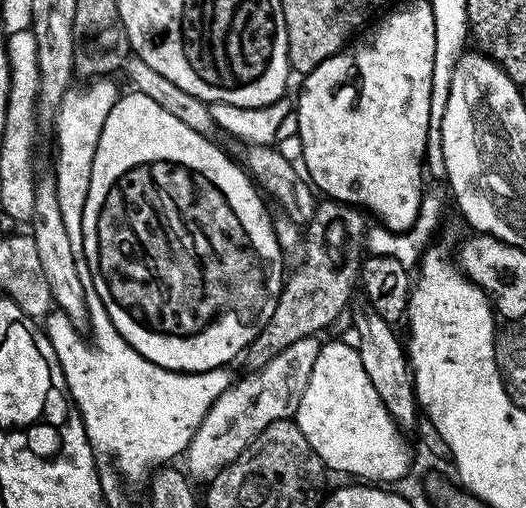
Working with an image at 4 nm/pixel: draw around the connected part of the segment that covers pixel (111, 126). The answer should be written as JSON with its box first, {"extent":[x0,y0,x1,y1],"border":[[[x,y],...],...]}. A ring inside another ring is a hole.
{"extent":[81,90,285,372],"border":[[[127,90],[120,95],[113,110],[109,110],[105,126],[101,126],[101,138],[97,138],[93,166],[87,174],[89,194],[85,198],[81,234],[93,286],[97,286],[97,294],[101,294],[101,302],[105,302],[105,310],[109,310],[109,318],[113,326],[117,326],[121,338],[125,338],[125,342],[129,342],[129,346],[137,350],[137,354],[170,372],[204,372],[230,365],[230,360],[238,352],[240,355],[248,344],[252,344],[269,318],[273,318],[273,310],[285,283],[285,253],[277,242],[273,216],[272,213],[267,213],[267,208],[263,205],[264,197],[260,189],[255,180],[242,167],[239,169],[213,141],[214,139],[203,136],[197,130],[189,130],[185,122],[180,122],[174,114],[169,114],[169,110],[157,106],[153,98],[145,98],[145,94]]]}

